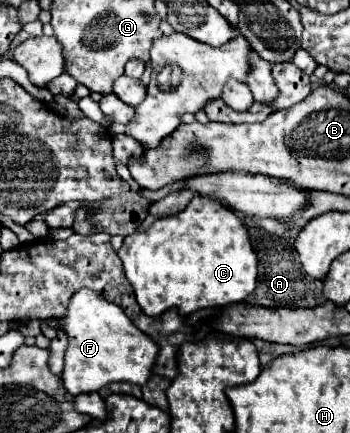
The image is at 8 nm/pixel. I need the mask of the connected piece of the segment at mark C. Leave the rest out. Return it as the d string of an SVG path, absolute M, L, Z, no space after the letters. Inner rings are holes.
M195 195L181 213L153 219L151 225L141 225L139 231L125 237L119 257L123 261L125 275L133 285L137 303L149 317L157 317L169 309L177 309L179 315L191 315L197 309L225 307L245 301L257 287L257 255L253 251L247 227L229 207L221 205L217 199L201 195Z

